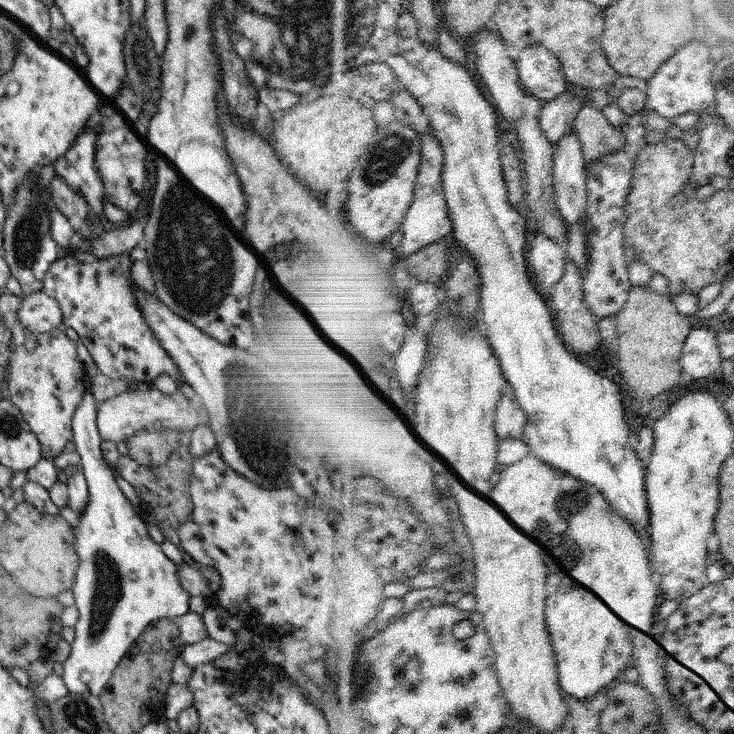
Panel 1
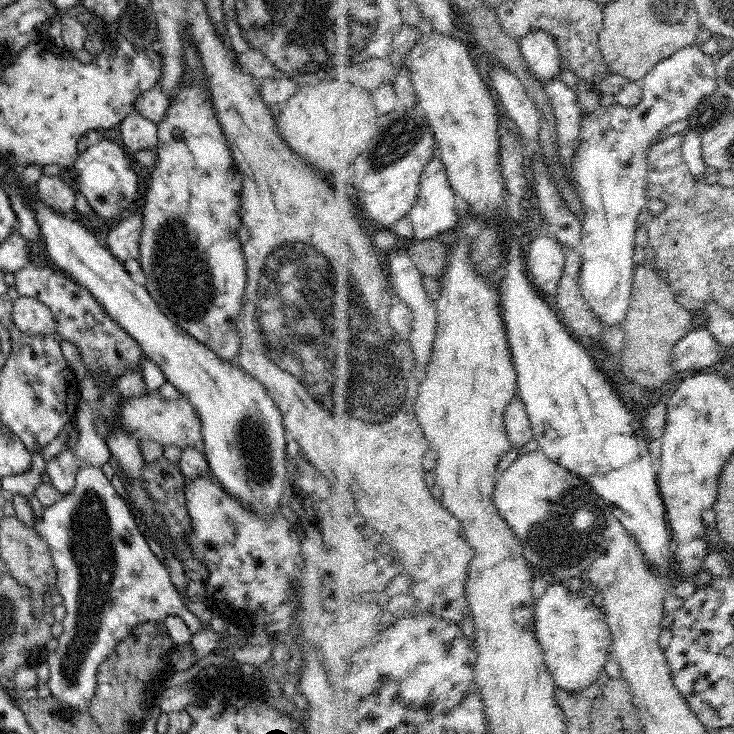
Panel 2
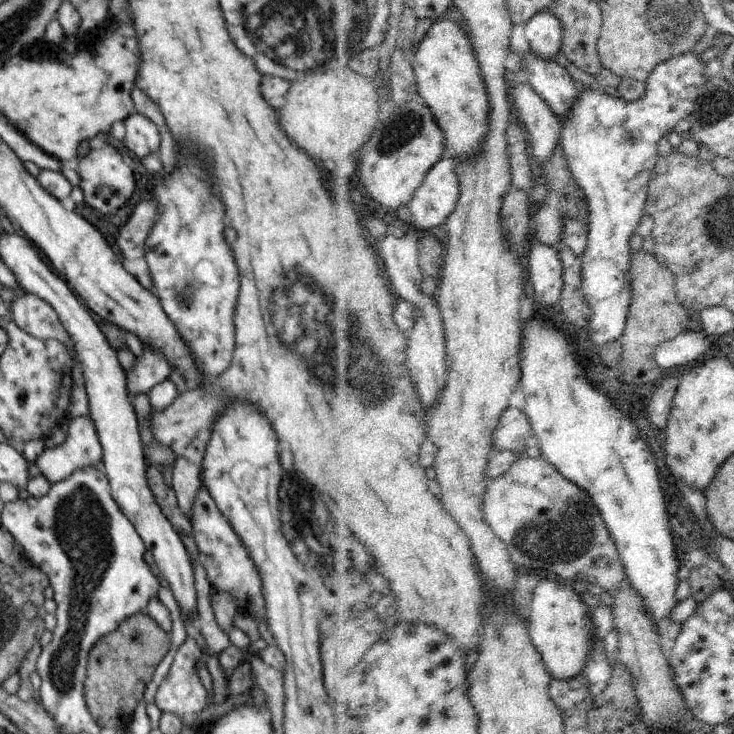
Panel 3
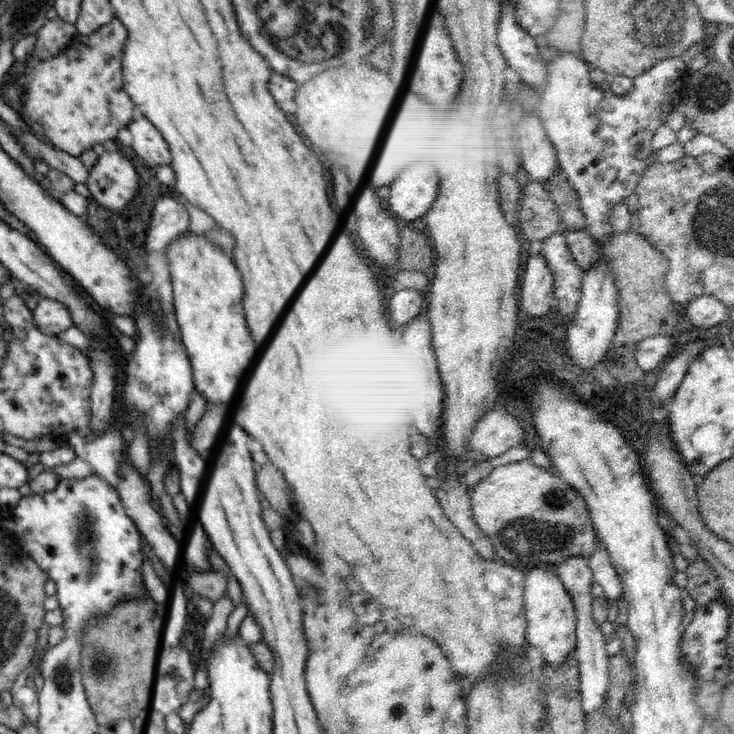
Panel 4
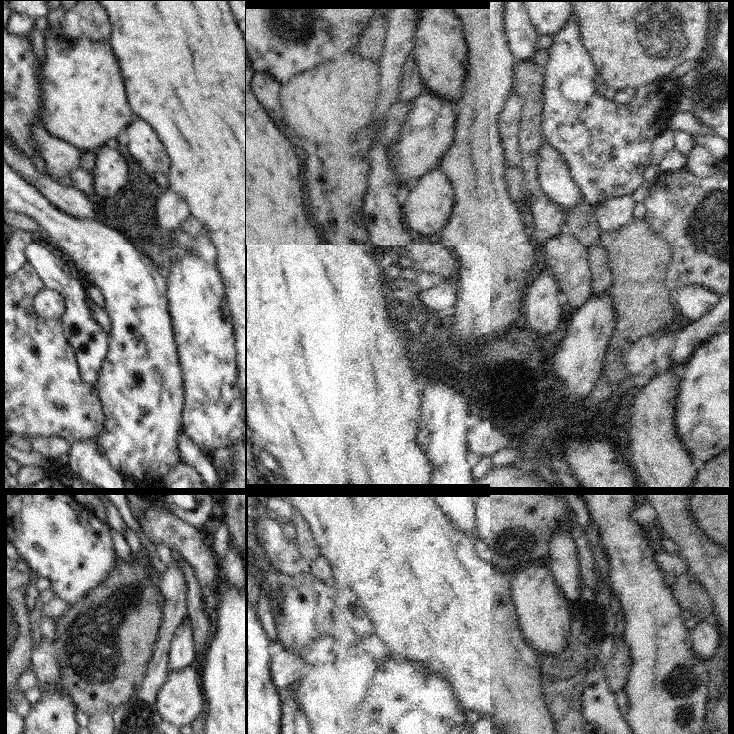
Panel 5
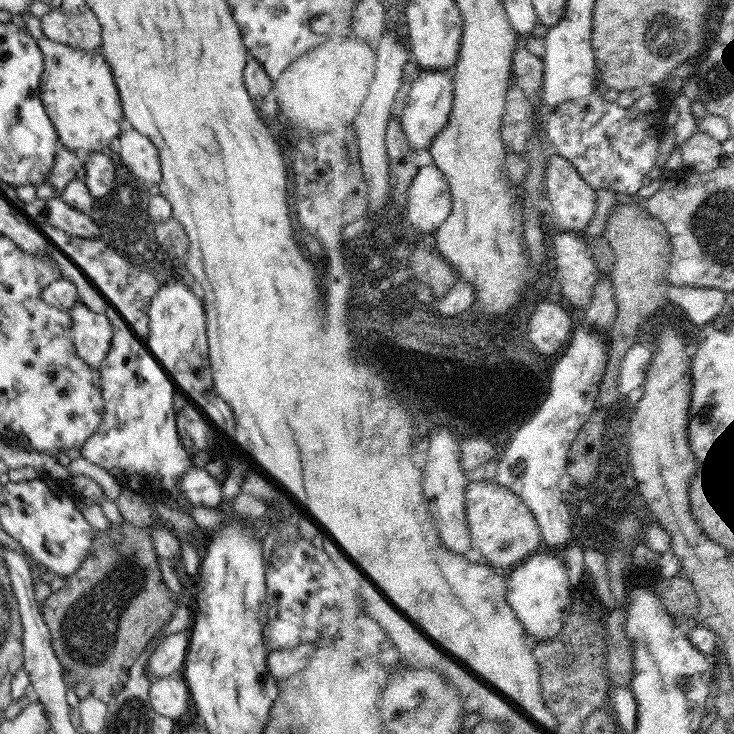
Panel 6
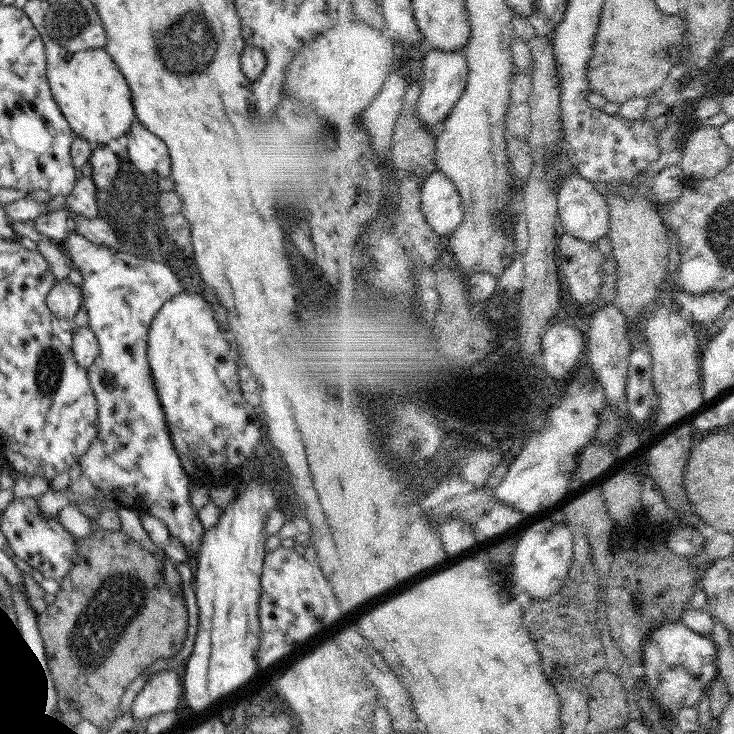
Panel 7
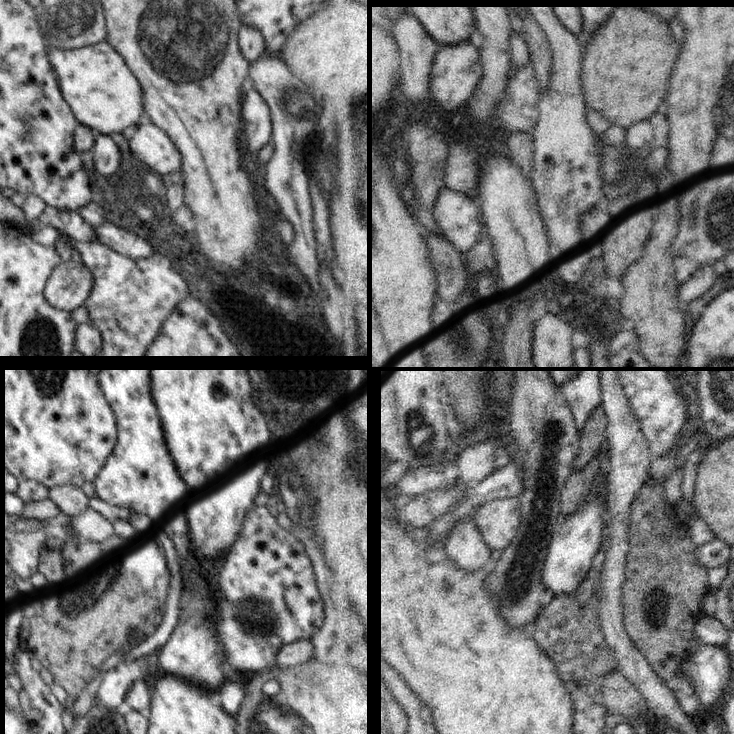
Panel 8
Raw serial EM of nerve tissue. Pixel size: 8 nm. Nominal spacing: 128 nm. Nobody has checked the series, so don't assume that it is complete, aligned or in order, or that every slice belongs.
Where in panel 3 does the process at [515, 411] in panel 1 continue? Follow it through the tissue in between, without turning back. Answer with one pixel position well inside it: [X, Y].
[516, 430]

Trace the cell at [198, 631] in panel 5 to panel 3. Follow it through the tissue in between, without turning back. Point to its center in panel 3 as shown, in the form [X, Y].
[182, 692]

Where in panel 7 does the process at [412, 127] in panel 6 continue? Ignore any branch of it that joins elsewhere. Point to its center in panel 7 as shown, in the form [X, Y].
[446, 77]

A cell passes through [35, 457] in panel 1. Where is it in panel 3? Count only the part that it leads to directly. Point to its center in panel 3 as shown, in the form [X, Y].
[7, 465]

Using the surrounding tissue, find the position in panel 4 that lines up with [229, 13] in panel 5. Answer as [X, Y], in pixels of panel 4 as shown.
[234, 16]

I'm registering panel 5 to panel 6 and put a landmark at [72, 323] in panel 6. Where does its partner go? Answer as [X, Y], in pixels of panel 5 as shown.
[71, 327]

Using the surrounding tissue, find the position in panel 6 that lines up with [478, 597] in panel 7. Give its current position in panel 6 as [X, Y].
[478, 623]

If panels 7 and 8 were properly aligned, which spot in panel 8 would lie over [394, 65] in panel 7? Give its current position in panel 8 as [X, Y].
[399, 74]

